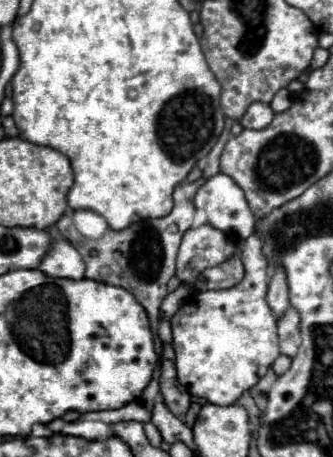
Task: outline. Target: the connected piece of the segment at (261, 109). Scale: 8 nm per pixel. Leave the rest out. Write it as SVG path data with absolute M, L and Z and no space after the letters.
M252 103L246 111L246 115L240 119L240 125L244 129L264 129L274 119L274 111L266 103Z

